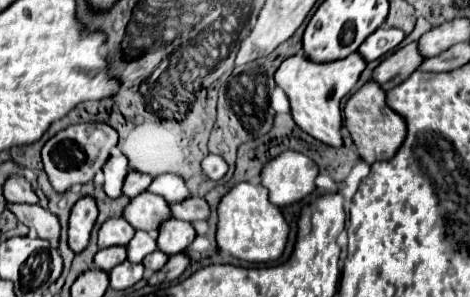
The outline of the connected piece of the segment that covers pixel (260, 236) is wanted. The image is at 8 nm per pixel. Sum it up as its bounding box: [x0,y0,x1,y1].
[217,183,291,263]

